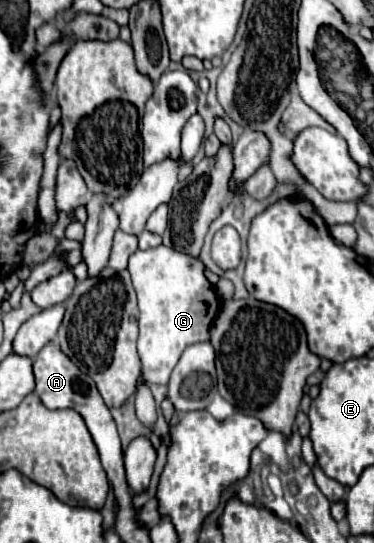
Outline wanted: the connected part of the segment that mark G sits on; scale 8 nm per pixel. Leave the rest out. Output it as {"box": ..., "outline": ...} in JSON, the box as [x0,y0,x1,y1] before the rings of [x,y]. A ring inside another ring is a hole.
{"box":[128,248,220,384],"outline":[[[174,248],[136,250],[130,256],[128,272],[132,274],[140,306],[138,354],[142,360],[142,378],[148,384],[168,384],[184,348],[210,338],[208,330],[220,310],[220,300],[204,276],[204,264]]]}

